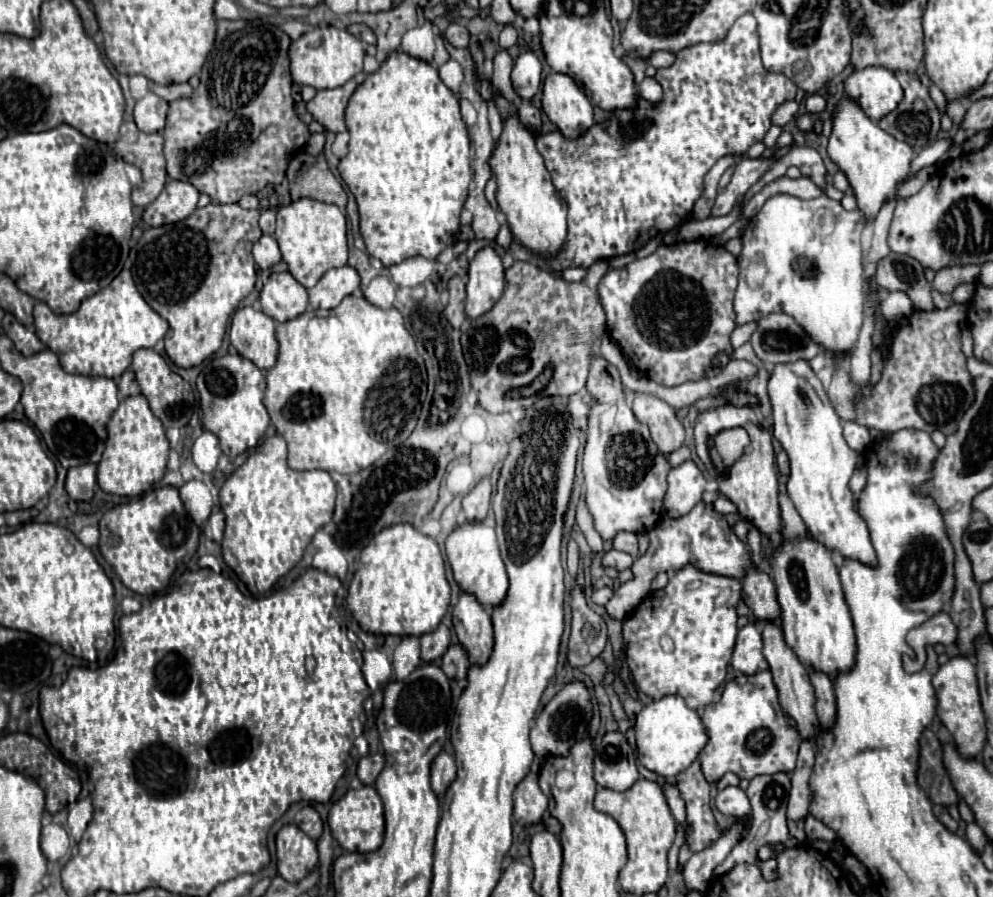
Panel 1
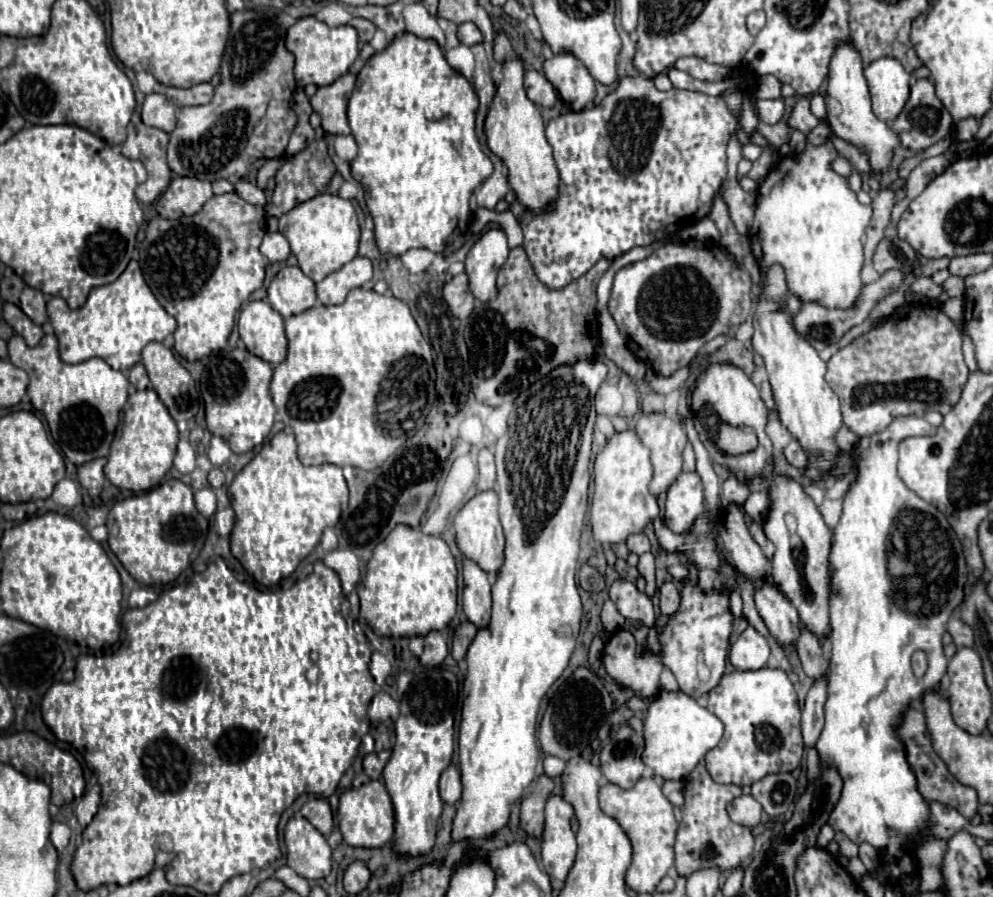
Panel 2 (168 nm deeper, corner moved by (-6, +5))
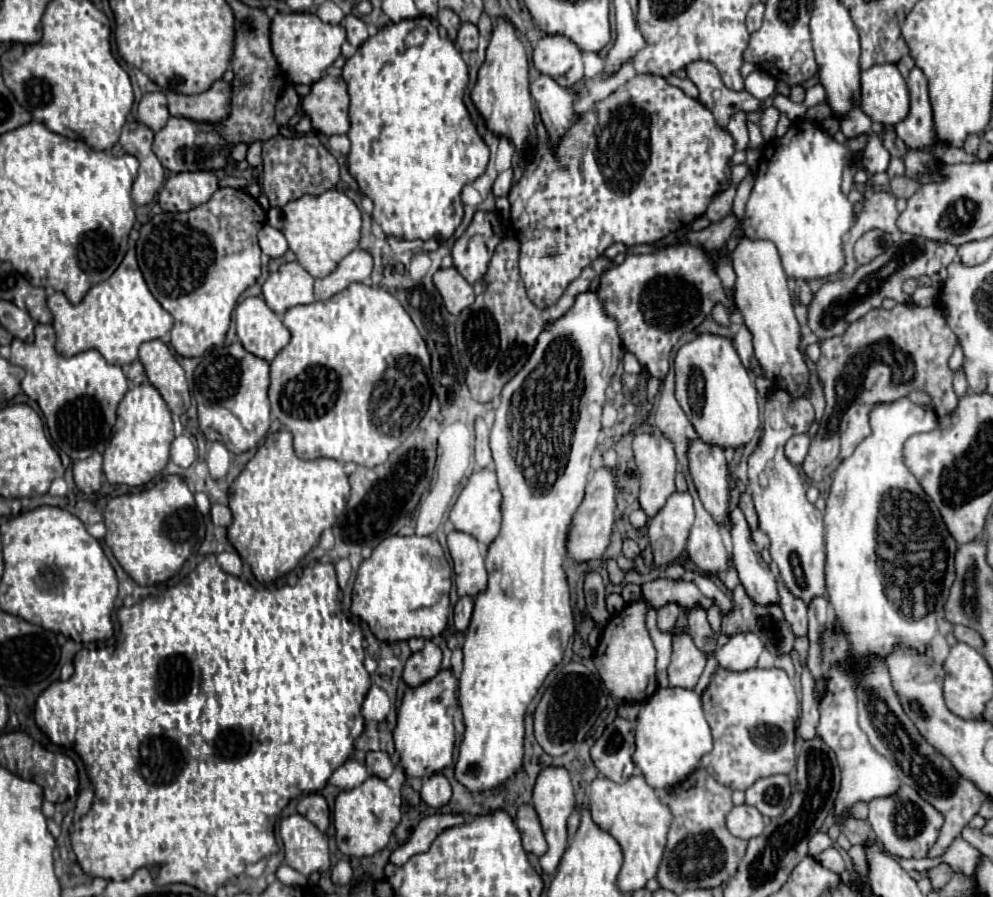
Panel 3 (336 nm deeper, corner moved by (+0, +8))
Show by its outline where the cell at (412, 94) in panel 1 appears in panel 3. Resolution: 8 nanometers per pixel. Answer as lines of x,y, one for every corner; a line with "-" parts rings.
426,16
416,18
416,20
406,20
406,22
398,22
398,24
388,24
384,28
378,30
376,36
368,38
352,58
346,60
344,68
342,68
342,78
348,84
348,94
350,94
350,130
348,130
348,138
352,142
350,154
348,154
348,170
350,174
356,178
360,192
364,196
368,196
374,202
374,212
372,212
372,220
382,228
382,232
386,236
392,238
402,238
402,240
438,240
440,244
446,242
448,238
452,238
454,230
460,226
462,218
464,218
464,206
460,200
460,192
466,184
474,182
480,174
484,174
486,166
488,166
488,158
490,152
486,148
486,144
482,142
482,138
478,136
470,114
464,106
464,90
468,86
468,66
462,60
462,54
454,48
454,44
448,38
440,38
438,28
434,26
434,22

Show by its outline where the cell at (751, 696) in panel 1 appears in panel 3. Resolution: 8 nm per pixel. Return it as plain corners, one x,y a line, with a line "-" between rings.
718,668
702,694
702,704
712,728
714,748
702,758
700,766
720,784
732,790
746,790
758,778
788,774
794,768
798,696
784,670
750,668
734,672

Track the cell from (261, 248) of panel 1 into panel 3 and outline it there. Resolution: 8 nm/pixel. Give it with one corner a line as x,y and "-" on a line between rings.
264,224
262,230
258,232
258,240
260,240
260,248
266,256
270,258
280,258
284,256
284,252
288,250
288,244
286,244
286,238
280,230

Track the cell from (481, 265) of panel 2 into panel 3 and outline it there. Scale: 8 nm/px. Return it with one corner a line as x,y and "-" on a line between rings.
476,212
468,230
452,246
454,268
470,284
482,282
494,248
502,240
502,230
494,222
500,222
494,212

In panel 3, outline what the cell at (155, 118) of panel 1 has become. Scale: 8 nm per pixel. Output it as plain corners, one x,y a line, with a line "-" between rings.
146,92
138,104
138,120
150,126
154,132
166,126
170,114
166,106
166,96
162,92

